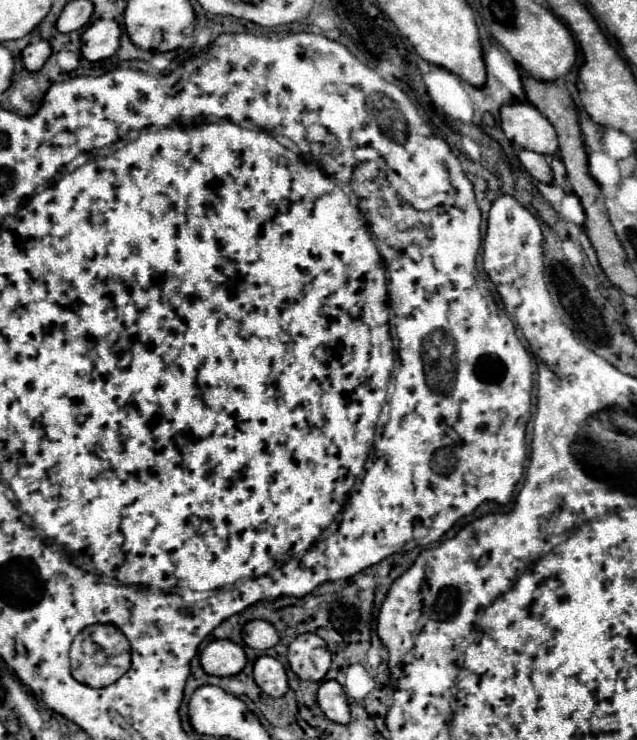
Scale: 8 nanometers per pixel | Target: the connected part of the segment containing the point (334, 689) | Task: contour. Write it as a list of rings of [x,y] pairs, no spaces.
[[[325,681],[317,693],[319,707],[335,723],[349,723],[349,701],[337,681]]]

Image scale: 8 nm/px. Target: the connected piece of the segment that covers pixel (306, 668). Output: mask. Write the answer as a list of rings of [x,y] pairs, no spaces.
[[[303,633],[289,645],[289,665],[303,681],[323,681],[331,667],[331,651],[315,633]]]

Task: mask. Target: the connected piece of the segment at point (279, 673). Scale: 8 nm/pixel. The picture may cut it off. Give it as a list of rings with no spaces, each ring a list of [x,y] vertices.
[[[259,657],[253,669],[255,683],[271,697],[283,697],[289,689],[283,665],[275,657]]]

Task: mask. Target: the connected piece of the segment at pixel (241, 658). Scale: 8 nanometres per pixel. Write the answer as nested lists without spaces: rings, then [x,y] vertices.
[[[215,639],[203,649],[201,665],[209,675],[233,677],[247,665],[247,657],[243,647],[239,647],[237,643],[227,639]]]

